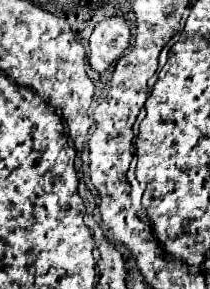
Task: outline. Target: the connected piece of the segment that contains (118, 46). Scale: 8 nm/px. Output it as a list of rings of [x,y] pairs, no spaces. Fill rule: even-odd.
[[[123,17],[103,19],[89,39],[89,65],[103,73],[107,71],[131,45],[131,31]]]

